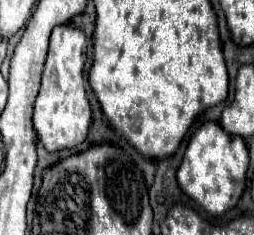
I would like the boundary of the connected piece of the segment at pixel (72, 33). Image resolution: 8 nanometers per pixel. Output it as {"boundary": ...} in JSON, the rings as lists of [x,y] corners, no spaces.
{"boundary":[[[72,23],[58,25],[50,37],[50,51],[42,75],[42,87],[34,103],[34,129],[38,139],[48,151],[72,149],[86,139],[92,109],[84,87],[84,65],[86,65],[86,35]]]}

